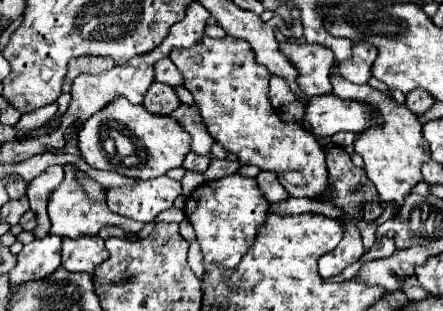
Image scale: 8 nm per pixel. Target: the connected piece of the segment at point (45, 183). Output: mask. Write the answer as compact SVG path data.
M49 166L27 186L27 198L37 218L37 228L33 230L35 238L43 238L49 234L51 222L47 216L47 200L49 200L49 194L61 184L61 180L63 180L63 166Z

